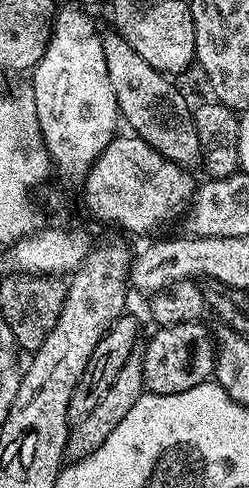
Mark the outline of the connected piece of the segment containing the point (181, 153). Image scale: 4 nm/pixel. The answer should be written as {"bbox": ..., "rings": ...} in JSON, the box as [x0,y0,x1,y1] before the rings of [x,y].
{"bbox":[101,34,201,169],"rings":[[[106,34],[101,38],[102,53],[106,59],[106,73],[110,77],[110,85],[114,85],[116,105],[120,108],[123,122],[128,122],[131,130],[146,145],[150,145],[164,159],[185,169],[201,162],[200,142],[196,133],[196,121],[193,108],[188,108],[184,95],[171,83],[171,78],[154,70],[121,35]]]}

